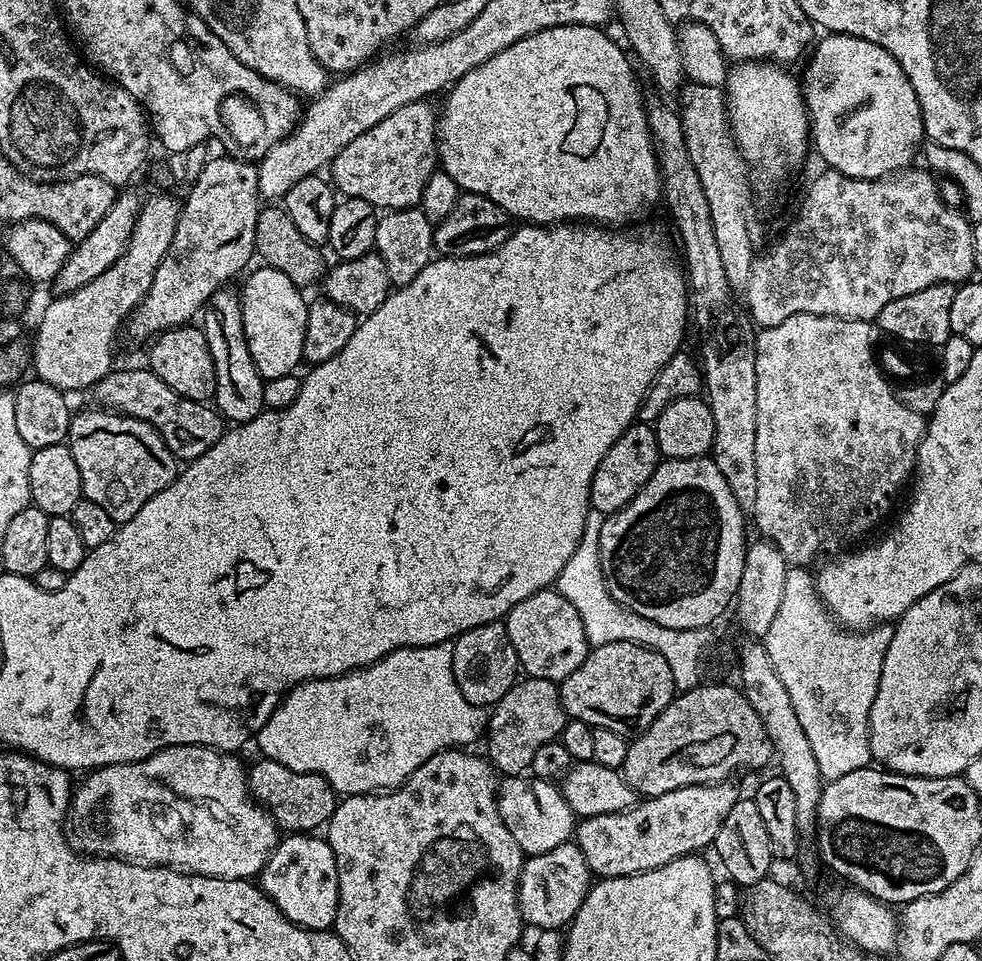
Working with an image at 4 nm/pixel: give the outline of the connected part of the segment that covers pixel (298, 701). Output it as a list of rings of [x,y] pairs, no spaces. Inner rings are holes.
[[[447,643],[399,648],[365,668],[356,668],[353,672],[347,672],[341,676],[327,676],[324,680],[305,680],[304,683],[297,684],[295,688],[290,688],[285,692],[284,698],[274,710],[274,714],[270,714],[268,721],[256,733],[254,744],[260,747],[259,755],[261,757],[273,760],[274,762],[282,762],[282,766],[290,766],[290,770],[313,772],[322,778],[326,778],[326,782],[330,782],[332,789],[341,797],[367,796],[381,790],[399,788],[401,784],[406,782],[406,778],[410,778],[410,774],[414,774],[414,770],[418,770],[418,766],[422,766],[422,762],[426,762],[426,758],[430,758],[434,754],[438,754],[449,748],[472,746],[472,743],[479,736],[481,739],[485,735],[485,732],[485,709],[481,705],[471,704],[470,702],[466,702],[466,698],[462,698],[462,690],[458,690],[458,682],[454,682],[452,644]]]

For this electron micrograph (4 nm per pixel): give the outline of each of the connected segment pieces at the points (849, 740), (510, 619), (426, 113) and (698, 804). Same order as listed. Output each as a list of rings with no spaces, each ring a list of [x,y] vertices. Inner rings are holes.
[[[802,566],[789,567],[778,614],[774,614],[774,622],[762,643],[766,646],[766,654],[770,654],[770,662],[774,662],[774,670],[778,670],[778,678],[782,678],[790,693],[794,714],[798,714],[798,723],[810,741],[810,750],[814,750],[820,775],[829,781],[873,763],[868,719],[870,706],[874,706],[874,694],[878,694],[878,678],[882,678],[882,662],[886,662],[893,625],[881,622],[863,630],[849,630],[837,624],[816,593],[813,575],[807,572]]]
[[[543,588],[538,594],[530,594],[526,602],[518,602],[518,606],[509,610],[502,623],[506,626],[510,646],[514,646],[514,654],[525,677],[559,682],[574,674],[574,670],[578,670],[578,666],[582,666],[588,657],[590,645],[586,630],[582,630],[578,610],[574,610],[574,606],[570,606],[561,593],[552,588]]]
[[[428,100],[410,102],[394,114],[382,118],[378,126],[370,126],[366,134],[358,134],[350,146],[342,146],[342,150],[332,160],[330,165],[331,183],[341,197],[362,198],[370,202],[377,210],[395,210],[398,208],[417,207],[422,198],[422,186],[426,186],[426,178],[430,178],[432,172],[437,171],[438,157],[436,155],[436,122],[437,109],[431,108]]]
[[[732,782],[695,784],[678,790],[670,790],[670,794],[641,799],[631,808],[621,812],[583,817],[575,825],[574,843],[580,847],[589,870],[597,877],[633,876],[639,872],[649,872],[683,856],[703,853],[705,851],[703,848],[707,844],[708,847],[715,845],[718,826],[722,826],[726,814],[730,814],[730,806],[734,806],[737,799],[738,792]]]

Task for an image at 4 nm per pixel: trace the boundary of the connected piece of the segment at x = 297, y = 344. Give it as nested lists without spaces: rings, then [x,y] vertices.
[[[253,267],[243,277],[244,289],[239,289],[238,295],[246,346],[250,350],[250,358],[254,358],[258,374],[266,381],[270,378],[282,378],[282,374],[293,374],[297,371],[296,367],[301,367],[309,301],[304,300],[305,293],[294,282],[290,282],[290,278],[282,274],[282,270],[259,267]]]

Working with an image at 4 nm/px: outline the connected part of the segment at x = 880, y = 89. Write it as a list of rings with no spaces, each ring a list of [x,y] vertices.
[[[837,32],[825,35],[823,38],[825,40],[820,45],[817,43],[811,49],[810,55],[807,57],[807,60],[809,59],[808,69],[805,70],[804,76],[802,75],[804,104],[808,107],[810,140],[814,145],[814,152],[817,152],[828,163],[825,165],[831,171],[841,172],[855,180],[881,180],[883,176],[891,176],[895,173],[903,172],[905,168],[915,161],[912,160],[915,156],[917,159],[918,153],[926,140],[924,123],[922,122],[922,110],[918,106],[918,94],[914,94],[914,86],[910,86],[910,78],[906,78],[902,66],[898,66],[898,62],[894,62],[894,58],[890,54],[886,54],[886,50],[882,50],[882,46],[874,46],[874,42],[866,42],[866,38],[854,38]]]

